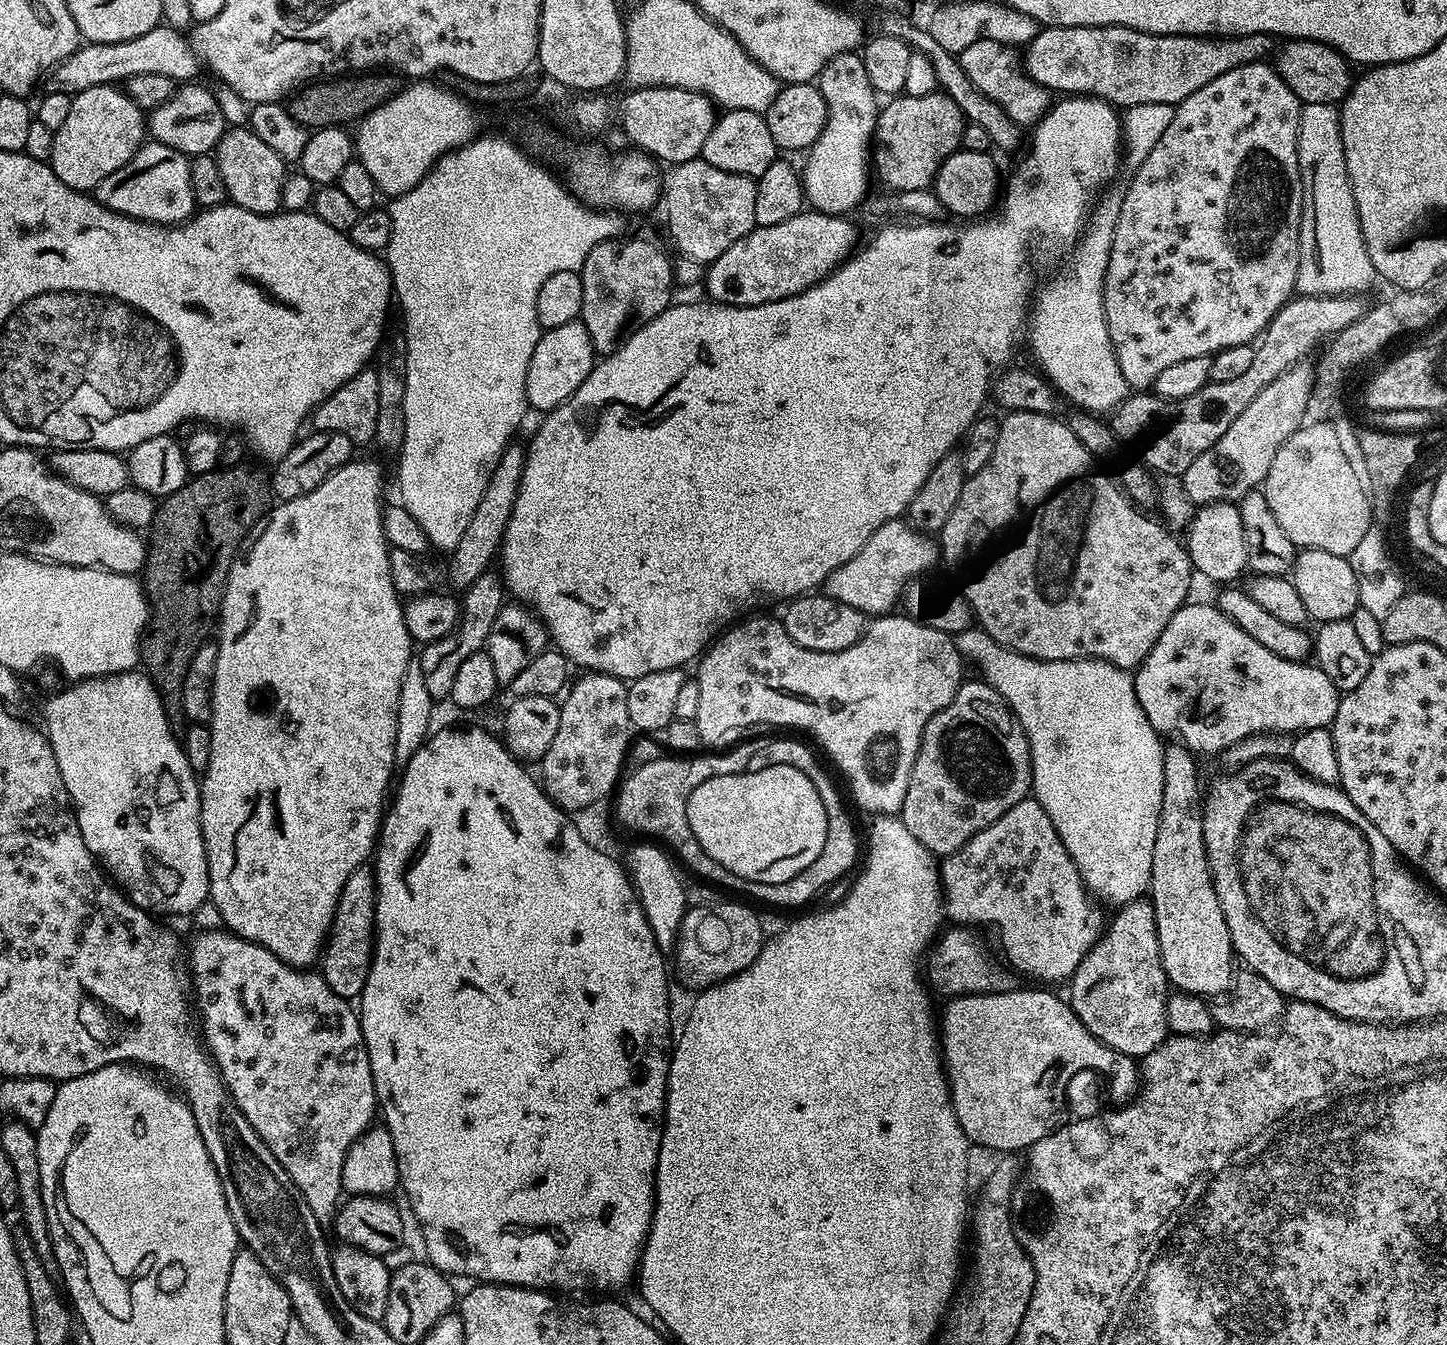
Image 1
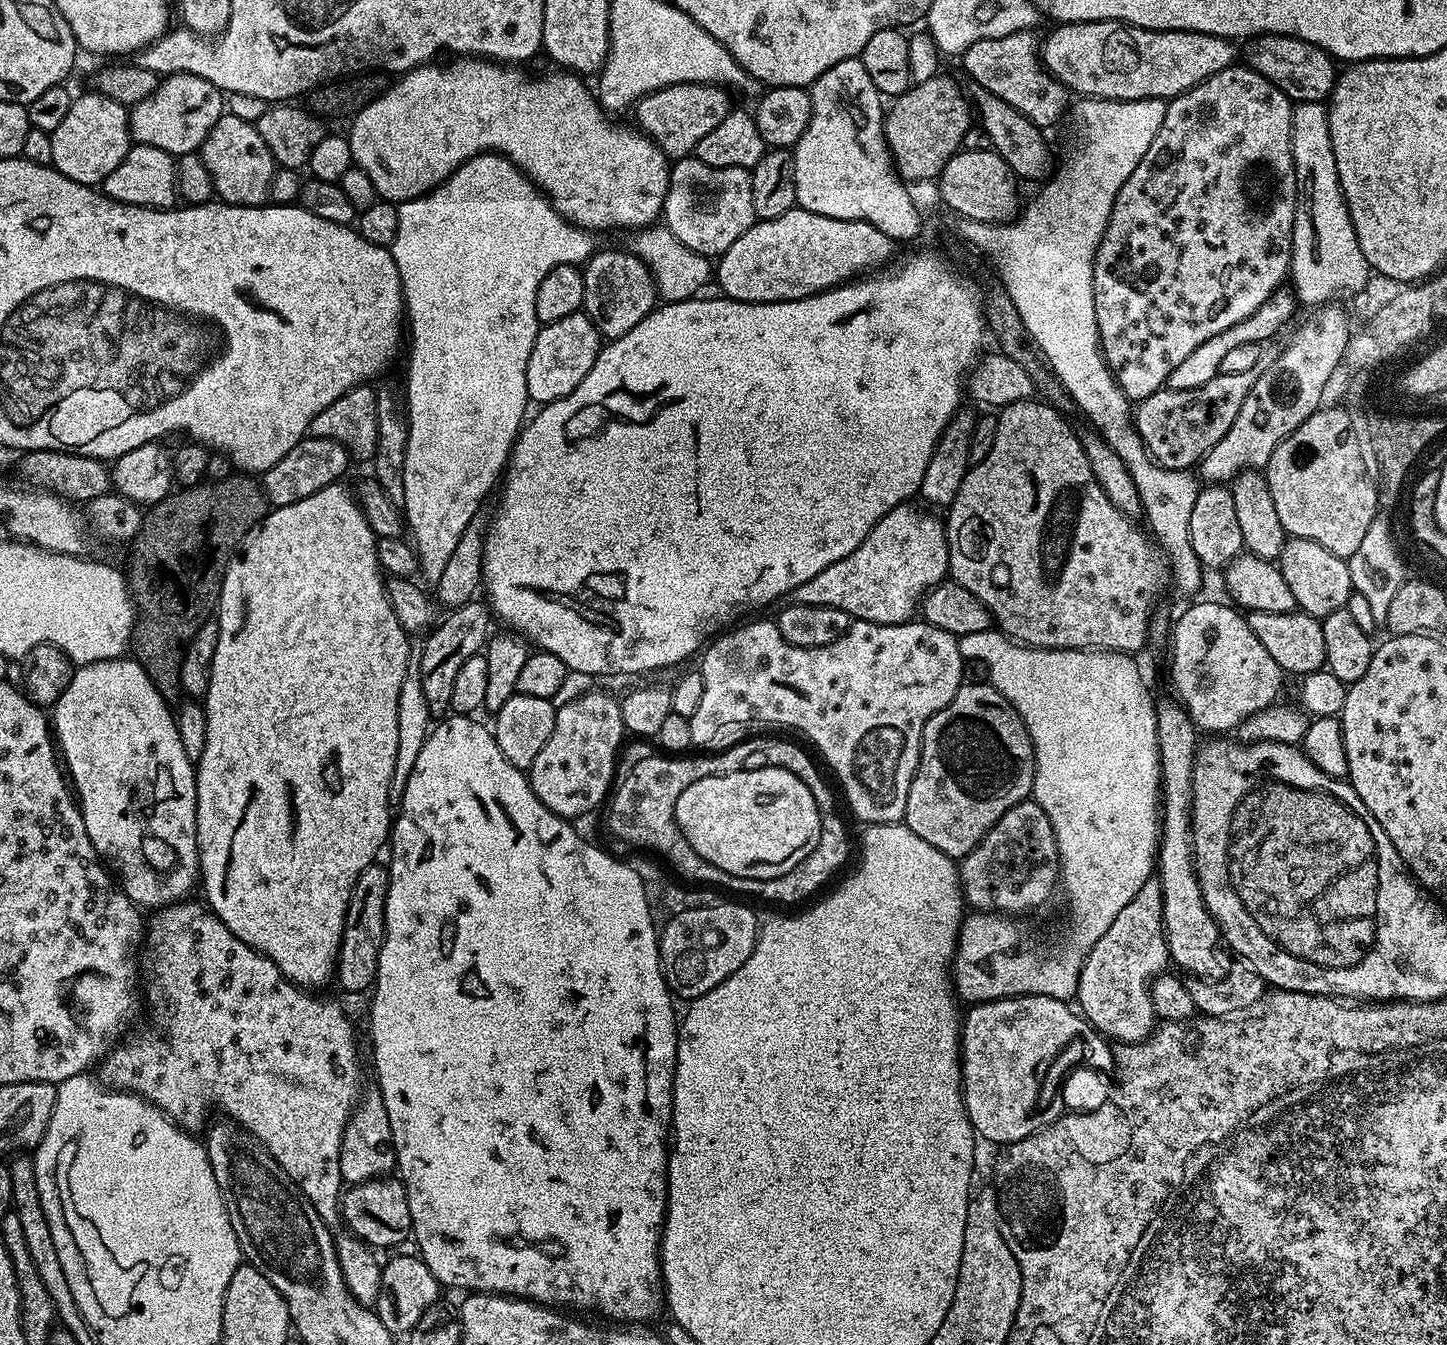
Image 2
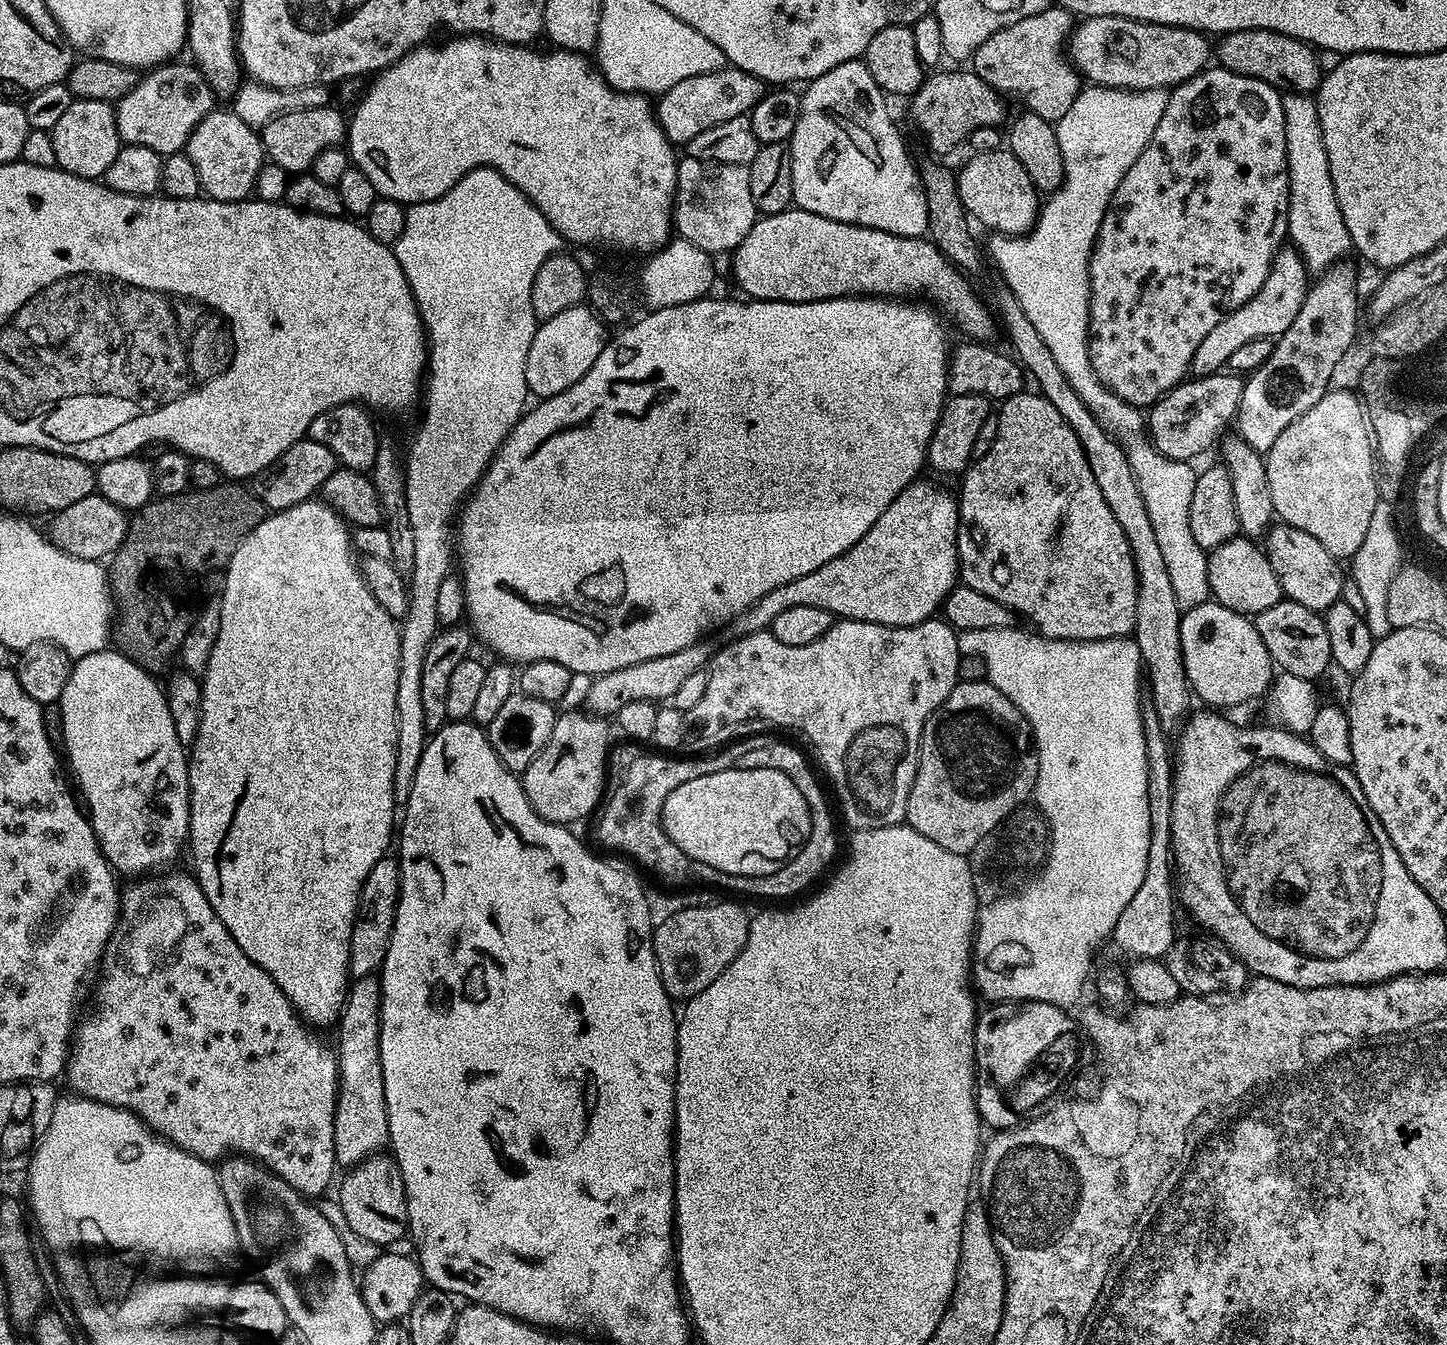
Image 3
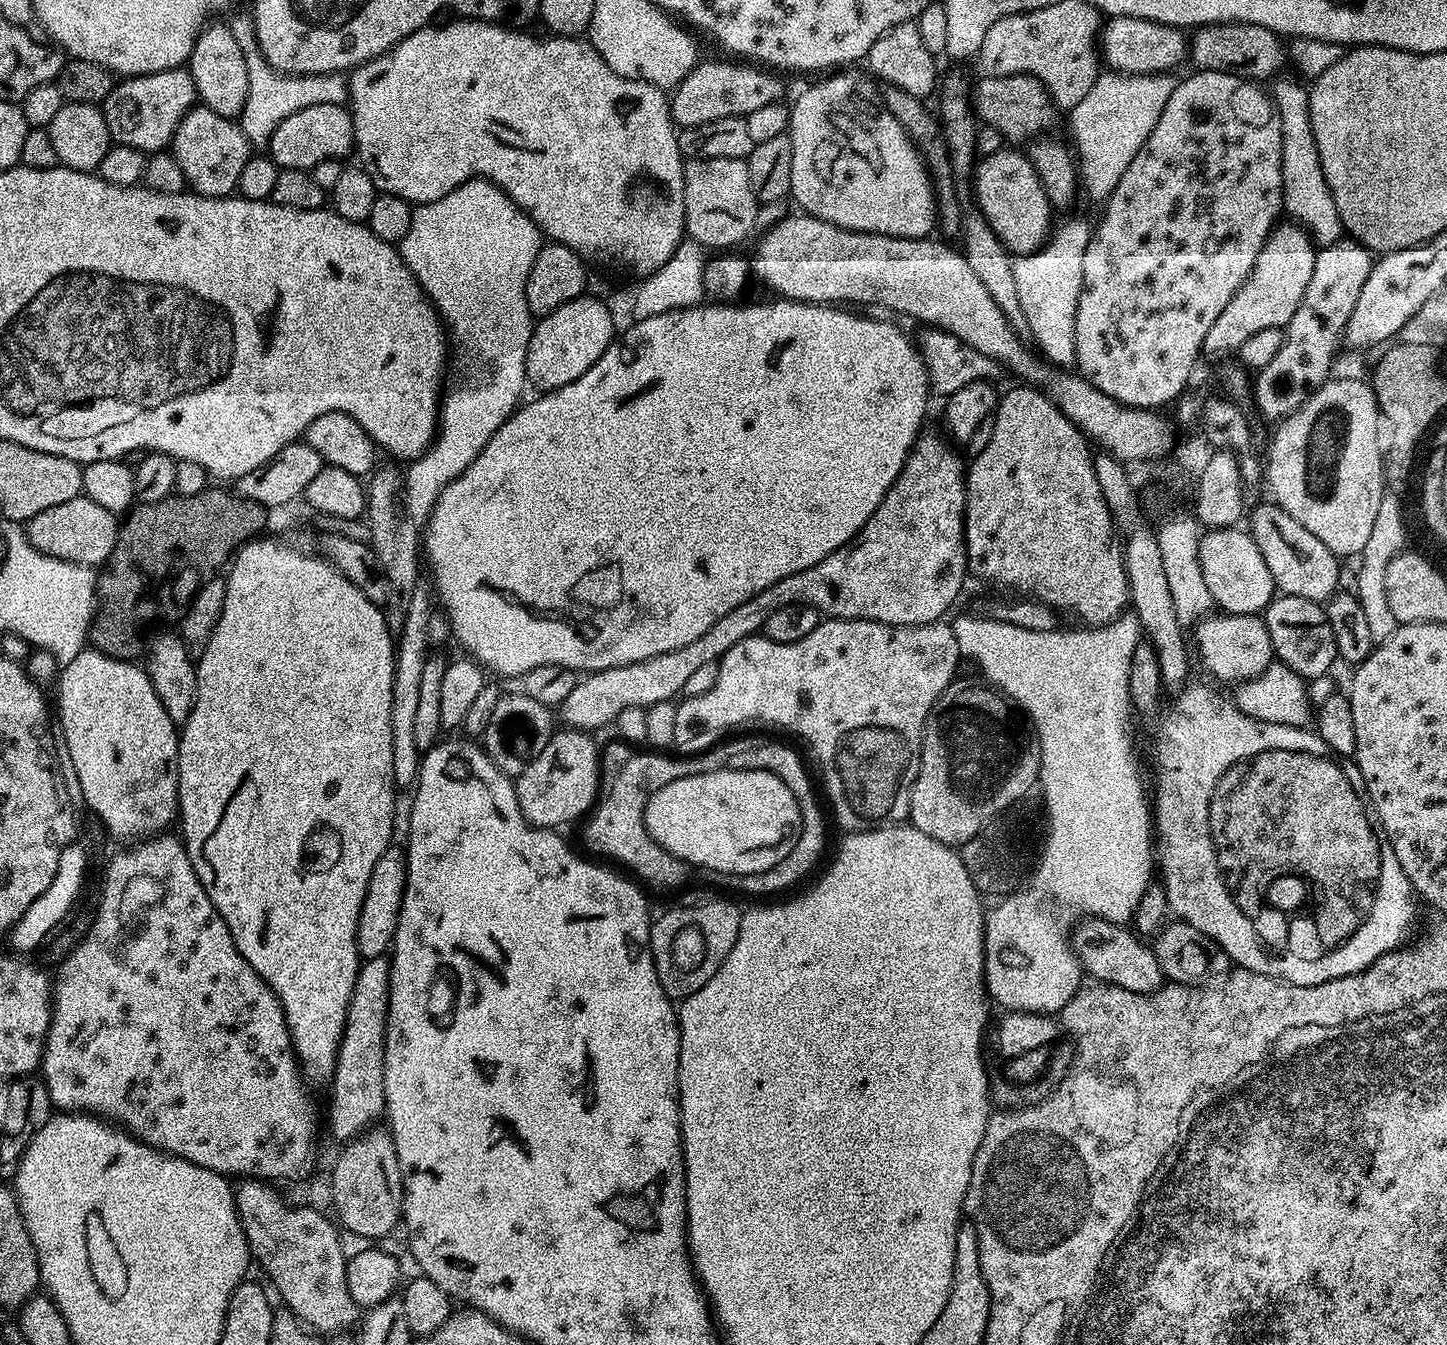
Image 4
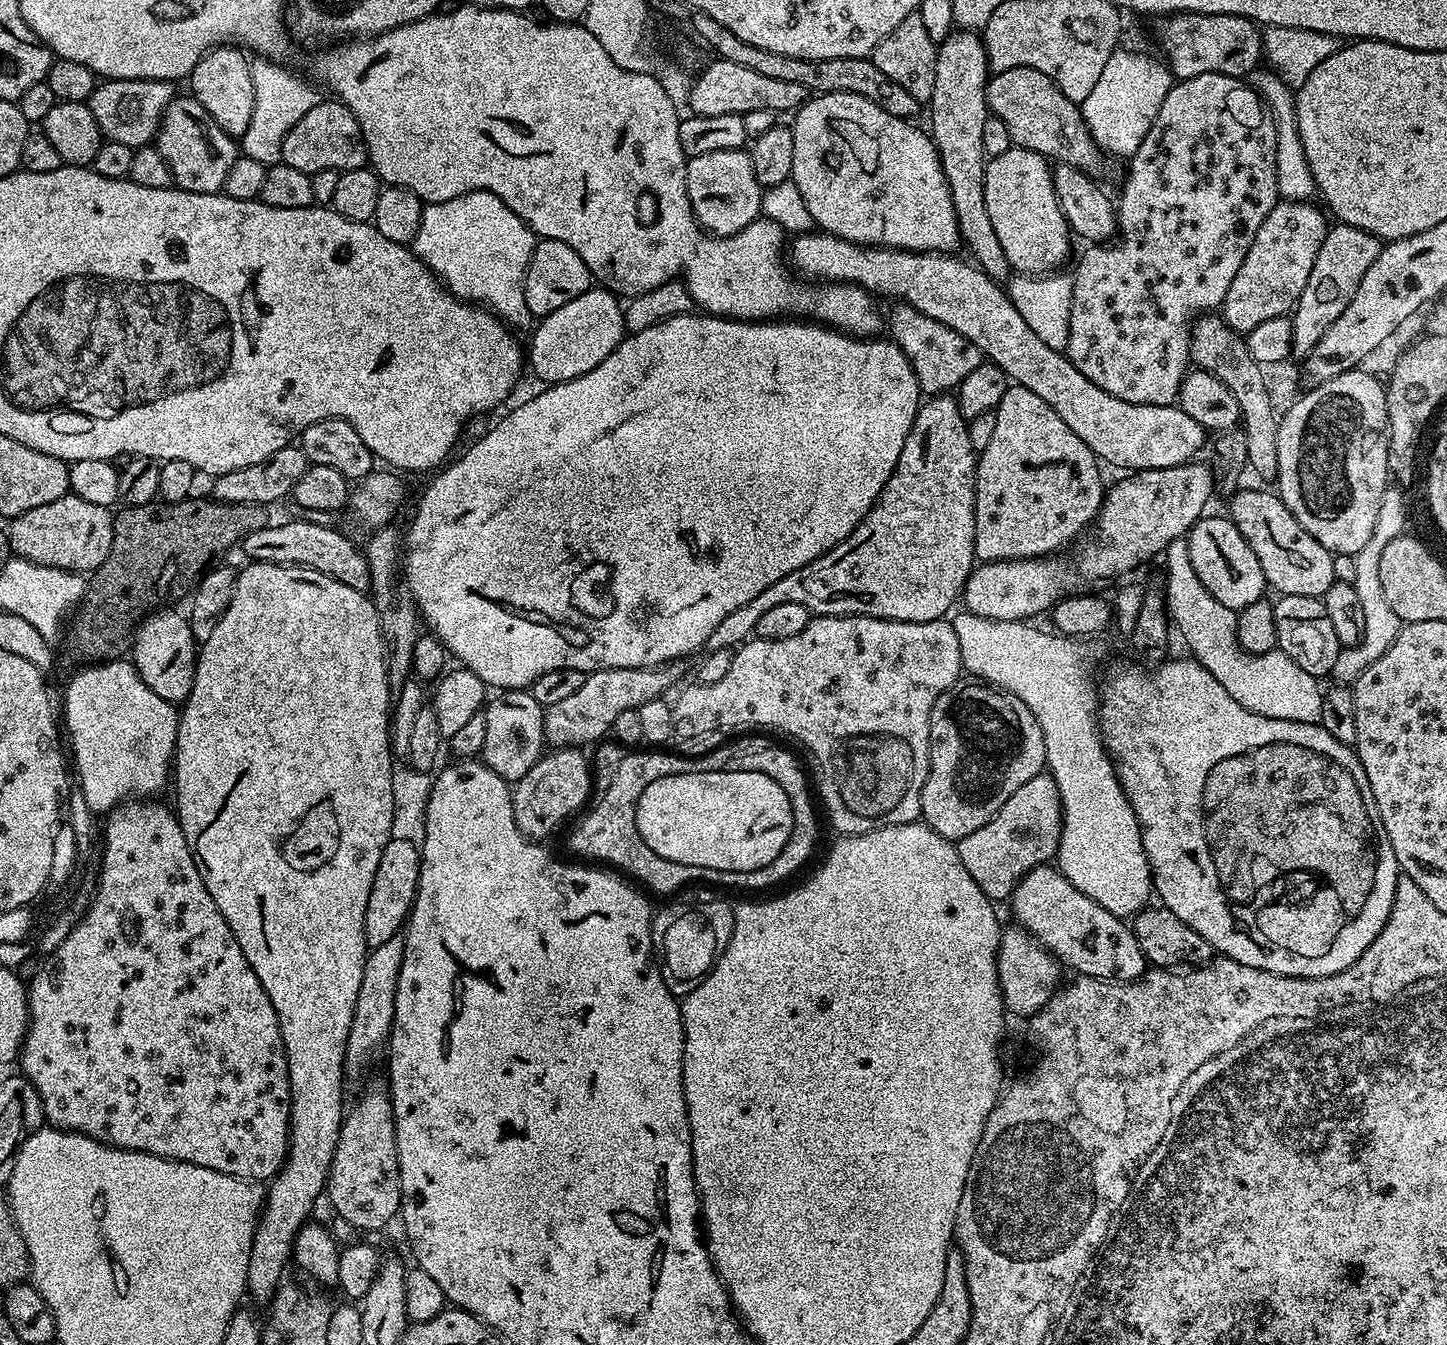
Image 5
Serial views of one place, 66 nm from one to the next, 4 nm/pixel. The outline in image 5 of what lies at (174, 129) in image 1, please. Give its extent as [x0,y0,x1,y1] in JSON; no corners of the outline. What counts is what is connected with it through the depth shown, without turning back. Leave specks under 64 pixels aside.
[87,80,175,150]

